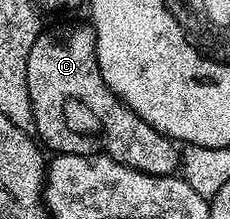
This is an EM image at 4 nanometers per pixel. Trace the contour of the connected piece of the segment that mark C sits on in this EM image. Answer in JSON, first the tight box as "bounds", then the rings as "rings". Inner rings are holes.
{"bounds":[27,24,181,177],"rings":[[[90,24],[67,25],[64,29],[40,32],[29,51],[27,82],[29,99],[33,103],[35,133],[48,150],[52,149],[52,154],[104,153],[125,167],[154,177],[170,177],[179,169],[181,153],[176,142],[149,127],[149,123],[145,123],[145,119],[132,111],[105,83],[95,58],[95,30]]]}

